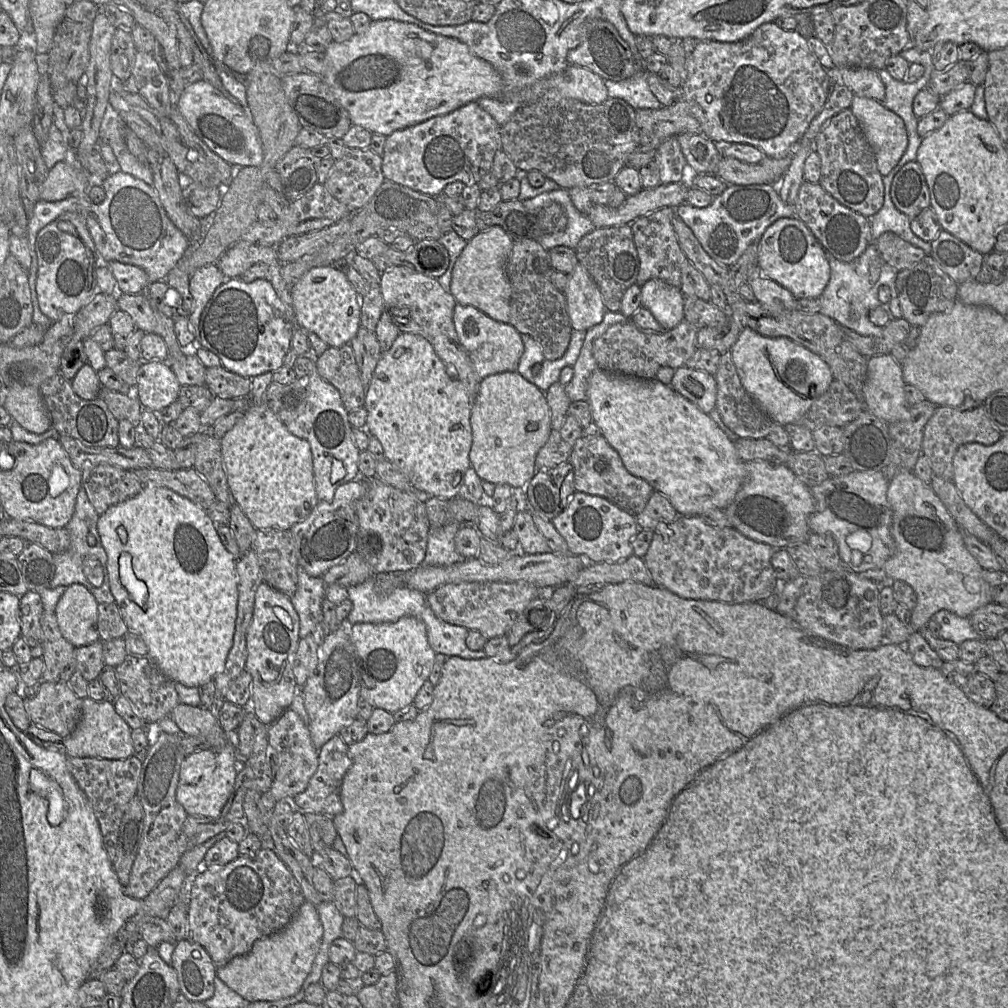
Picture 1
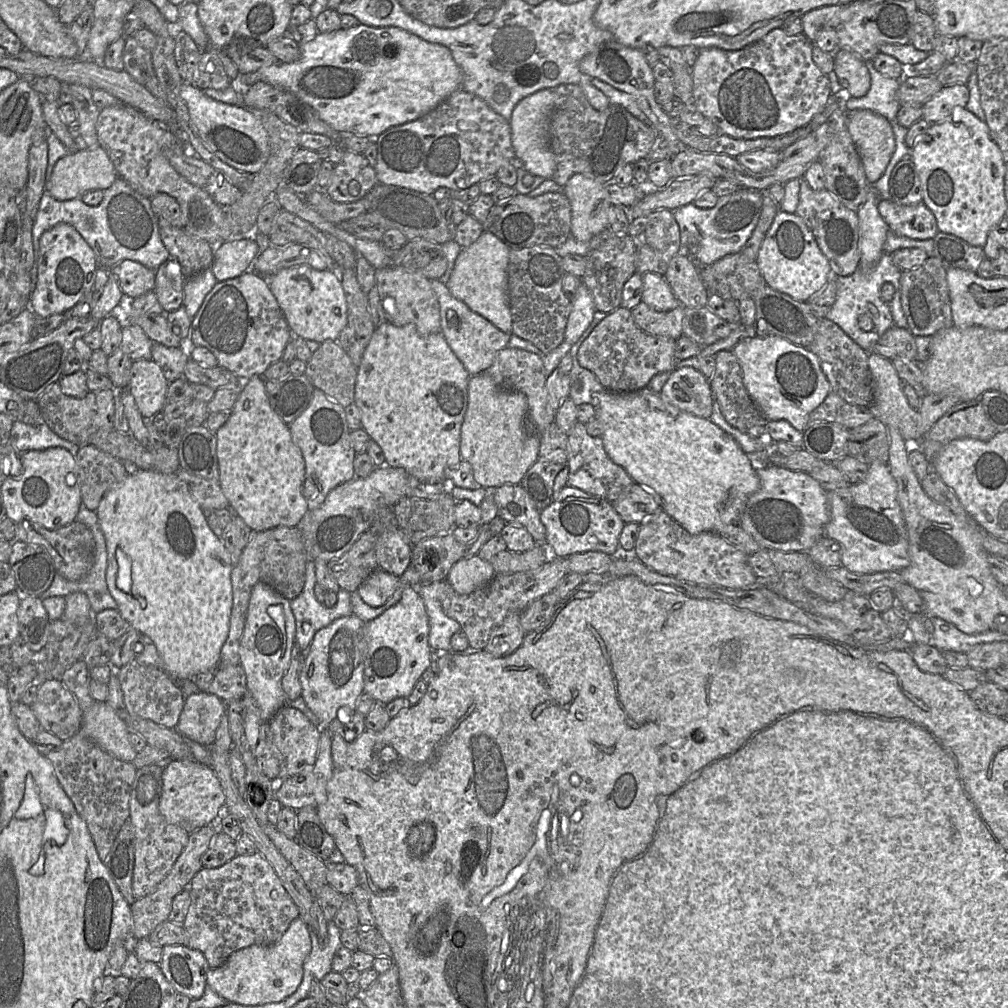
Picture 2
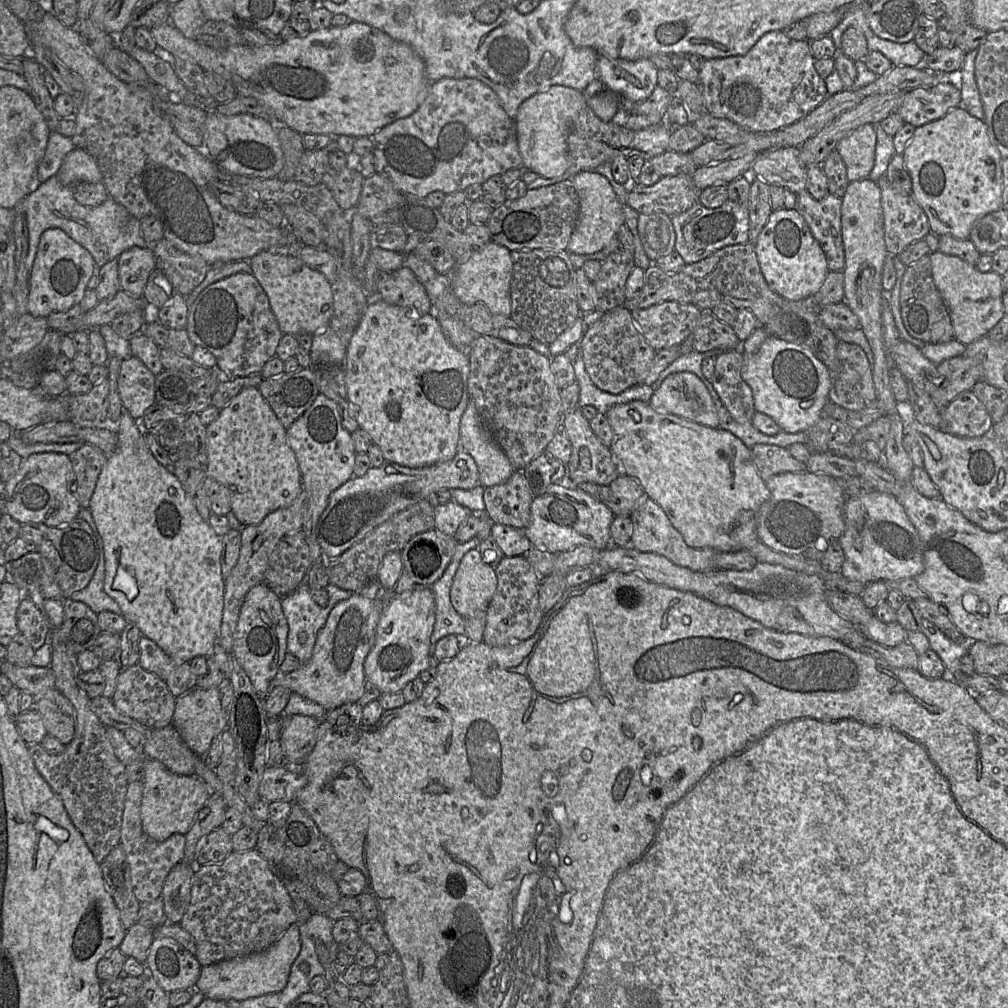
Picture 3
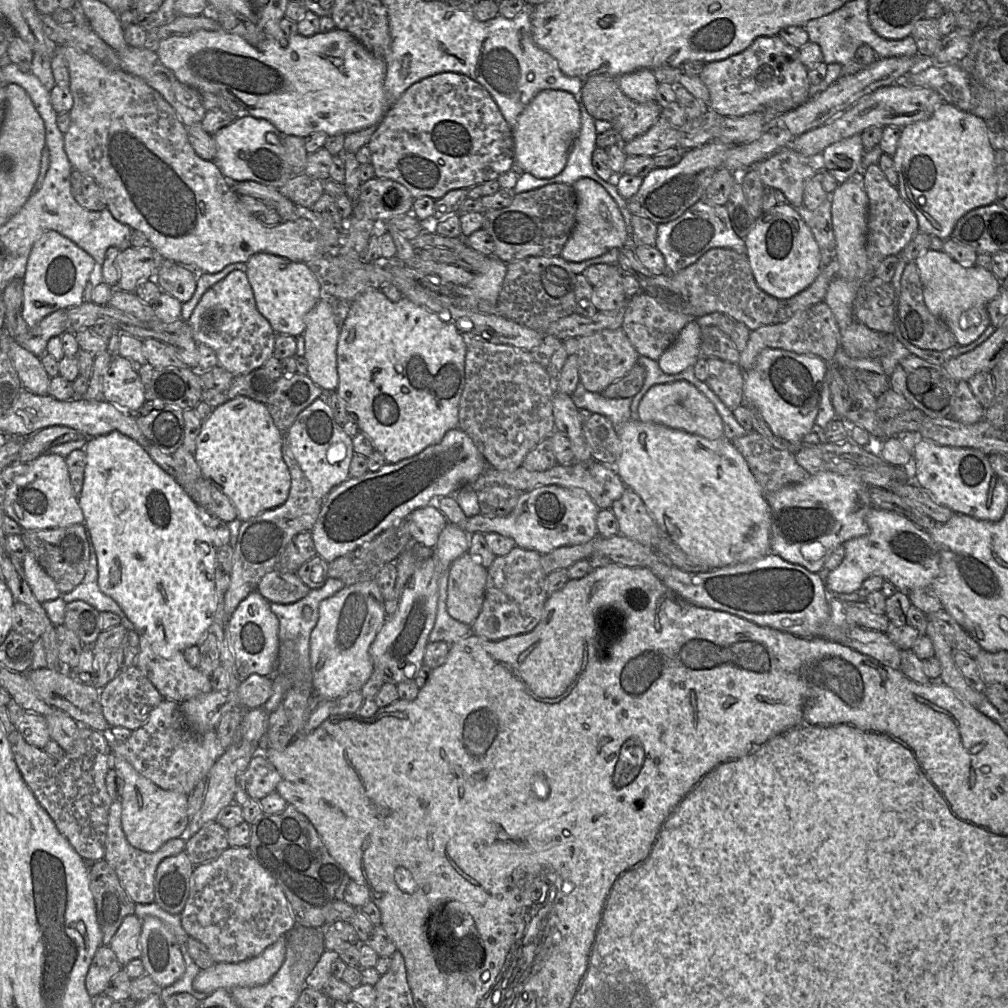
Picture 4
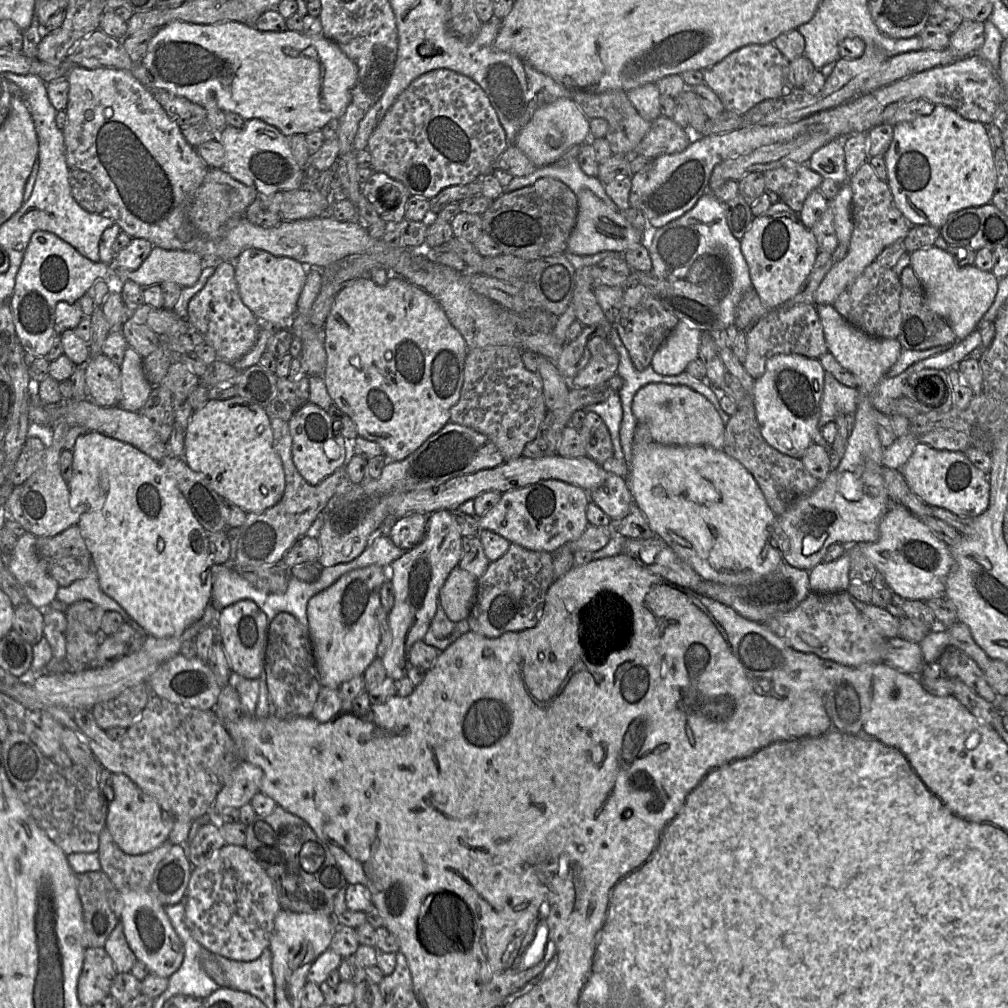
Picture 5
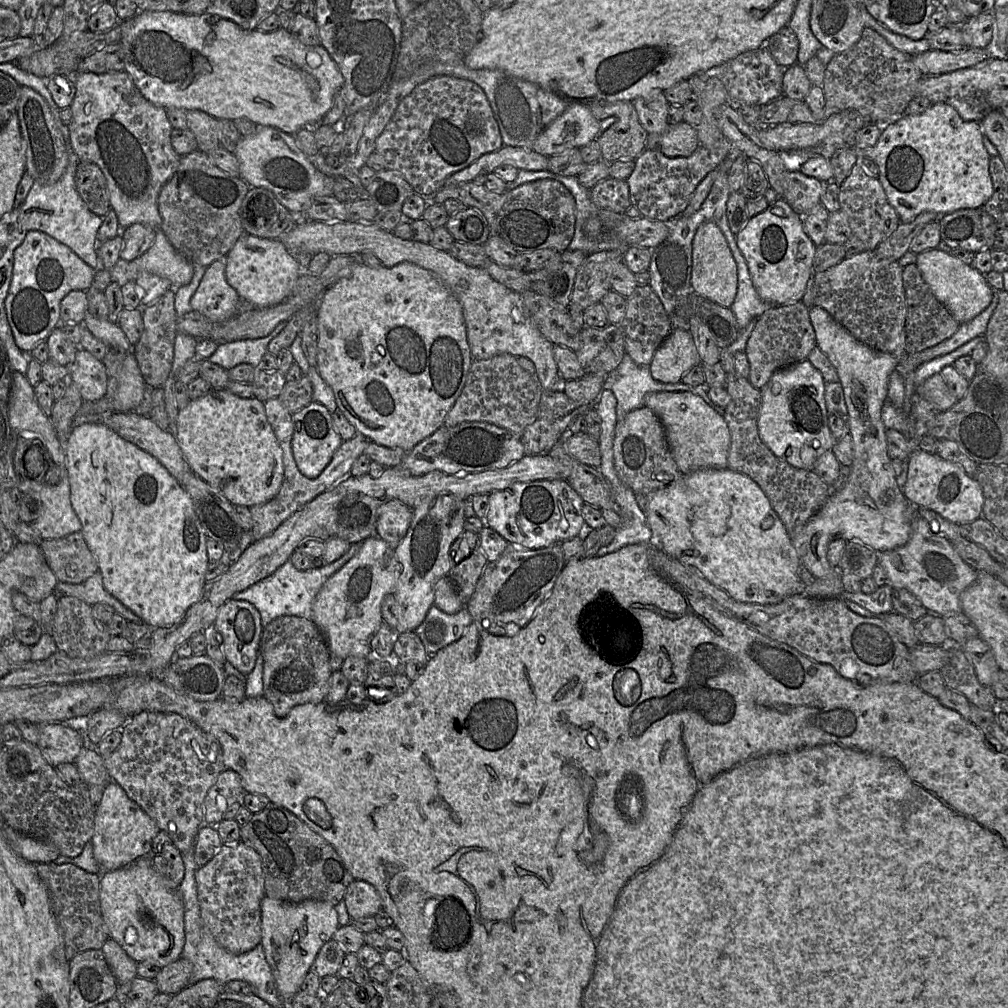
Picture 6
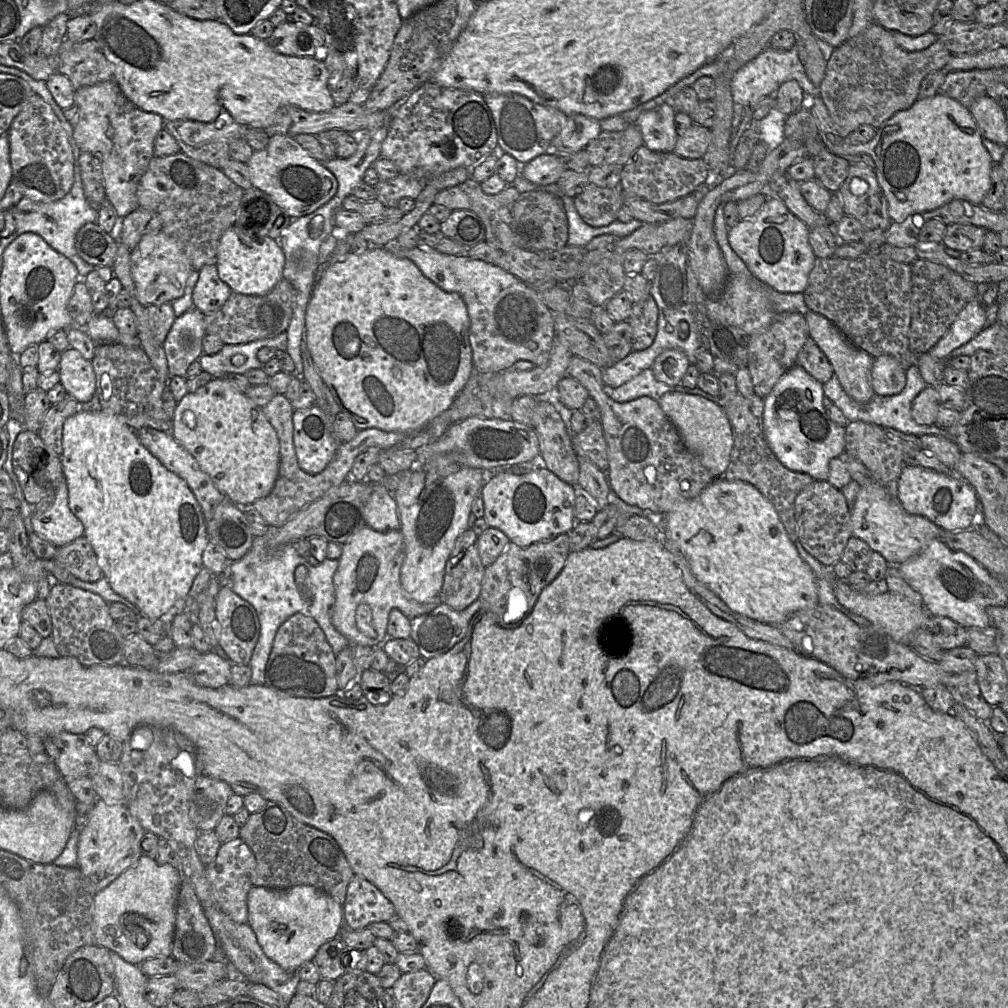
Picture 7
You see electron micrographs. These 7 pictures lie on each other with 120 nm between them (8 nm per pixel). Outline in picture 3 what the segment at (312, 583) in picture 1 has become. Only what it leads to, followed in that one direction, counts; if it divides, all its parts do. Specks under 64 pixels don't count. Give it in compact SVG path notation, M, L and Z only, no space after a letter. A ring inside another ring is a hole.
M302 582L292 593L282 597L281 607L288 623L287 653L296 656L301 664L306 663L312 655L312 650L316 642L317 633L327 621L331 609L336 603L350 598L354 592L344 590L329 583L325 590L328 593L328 603L326 607L319 606L311 597L310 587L307 582Z

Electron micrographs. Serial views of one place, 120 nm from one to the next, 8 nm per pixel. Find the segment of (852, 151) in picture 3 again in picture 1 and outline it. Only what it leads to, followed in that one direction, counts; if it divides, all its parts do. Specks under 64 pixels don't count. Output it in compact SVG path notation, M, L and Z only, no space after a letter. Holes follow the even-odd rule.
M854 95L851 111L871 145L880 173L886 176L898 164L908 146L903 119L881 102Z

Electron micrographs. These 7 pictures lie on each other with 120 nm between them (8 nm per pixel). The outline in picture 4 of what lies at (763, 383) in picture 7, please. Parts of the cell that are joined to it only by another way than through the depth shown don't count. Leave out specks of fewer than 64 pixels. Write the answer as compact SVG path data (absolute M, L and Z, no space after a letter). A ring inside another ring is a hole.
M821 302L798 312L783 323L768 325L751 331L746 348L740 353L739 366L744 372L751 370L760 352L766 348L782 349L797 354L814 355L829 365L833 363L840 343L841 330L837 320L829 306Z

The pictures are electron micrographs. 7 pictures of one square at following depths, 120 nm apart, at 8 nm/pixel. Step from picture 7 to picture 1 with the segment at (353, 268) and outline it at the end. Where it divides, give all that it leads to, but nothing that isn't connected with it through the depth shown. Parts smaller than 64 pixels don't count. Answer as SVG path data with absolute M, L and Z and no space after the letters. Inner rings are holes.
M401 332L391 348L382 353L365 395L366 429L381 442L388 461L407 476L422 497L451 499L458 496L465 472L471 467L471 401L458 379L452 379L445 363L422 336Z

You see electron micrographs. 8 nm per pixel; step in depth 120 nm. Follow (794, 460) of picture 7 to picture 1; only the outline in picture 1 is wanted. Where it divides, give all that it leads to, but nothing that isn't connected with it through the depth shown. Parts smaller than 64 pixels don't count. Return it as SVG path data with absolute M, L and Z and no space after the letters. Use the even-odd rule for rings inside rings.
M744 328L730 351L745 390L774 423L782 426L798 424L834 379L820 356L786 337L765 337Z

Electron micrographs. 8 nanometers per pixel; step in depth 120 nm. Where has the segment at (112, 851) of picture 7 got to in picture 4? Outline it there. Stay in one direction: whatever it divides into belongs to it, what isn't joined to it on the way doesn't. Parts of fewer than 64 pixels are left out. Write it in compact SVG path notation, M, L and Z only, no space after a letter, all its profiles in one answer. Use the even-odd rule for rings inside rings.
M121 757L112 759L111 769L115 769L124 781L121 824L126 839L133 847L155 852L168 840L186 836L190 822L187 815L189 795L160 788Z

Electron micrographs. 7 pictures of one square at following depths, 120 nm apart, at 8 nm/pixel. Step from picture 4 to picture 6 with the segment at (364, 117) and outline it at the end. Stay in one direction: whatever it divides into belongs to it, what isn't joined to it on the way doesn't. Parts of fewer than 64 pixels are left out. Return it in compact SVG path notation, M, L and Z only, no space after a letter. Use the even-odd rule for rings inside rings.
M138 11L133 17L119 22L124 70L148 101L164 108L198 109L218 119L246 118L256 125L275 127L292 135L301 128L314 128L322 123L334 95L344 86L341 71L322 44L305 45L281 27L269 32L245 30L224 18L211 24L212 16Z

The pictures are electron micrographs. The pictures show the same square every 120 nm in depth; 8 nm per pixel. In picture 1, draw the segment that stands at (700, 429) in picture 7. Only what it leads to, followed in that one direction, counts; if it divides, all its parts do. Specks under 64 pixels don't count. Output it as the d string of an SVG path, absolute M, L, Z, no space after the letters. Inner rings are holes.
M684 366L675 370L670 384L673 389L706 414L716 408L717 384L715 376Z

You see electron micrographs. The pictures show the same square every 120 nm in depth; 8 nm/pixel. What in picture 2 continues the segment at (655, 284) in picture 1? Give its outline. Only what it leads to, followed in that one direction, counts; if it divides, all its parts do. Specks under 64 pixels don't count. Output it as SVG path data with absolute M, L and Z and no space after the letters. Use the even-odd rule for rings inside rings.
M654 272L643 275L642 301L659 312L670 311L681 305L665 277Z

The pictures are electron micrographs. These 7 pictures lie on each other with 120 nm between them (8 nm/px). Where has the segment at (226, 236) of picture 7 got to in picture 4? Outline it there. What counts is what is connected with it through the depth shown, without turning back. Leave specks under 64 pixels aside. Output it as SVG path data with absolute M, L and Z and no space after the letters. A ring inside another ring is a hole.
M258 252L250 256L245 271L253 290L258 311L277 334L298 336L306 328L305 316L322 298L321 286L306 263L283 256Z

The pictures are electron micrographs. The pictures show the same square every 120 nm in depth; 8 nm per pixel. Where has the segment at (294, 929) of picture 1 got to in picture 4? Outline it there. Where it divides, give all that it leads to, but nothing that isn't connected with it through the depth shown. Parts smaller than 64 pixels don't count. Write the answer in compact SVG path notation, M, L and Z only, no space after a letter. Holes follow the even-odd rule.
M281 936L268 946L260 955L237 963L217 962L206 969L200 969L193 980L193 988L199 992L211 994L217 989L230 990L235 987L264 985L279 970L286 956L286 936Z

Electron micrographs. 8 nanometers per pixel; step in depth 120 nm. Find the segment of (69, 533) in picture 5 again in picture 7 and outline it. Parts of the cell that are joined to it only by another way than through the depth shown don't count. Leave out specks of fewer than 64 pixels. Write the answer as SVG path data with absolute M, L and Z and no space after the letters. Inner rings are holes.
M84 535L58 547L54 560L82 581L96 582L103 576L97 556Z

